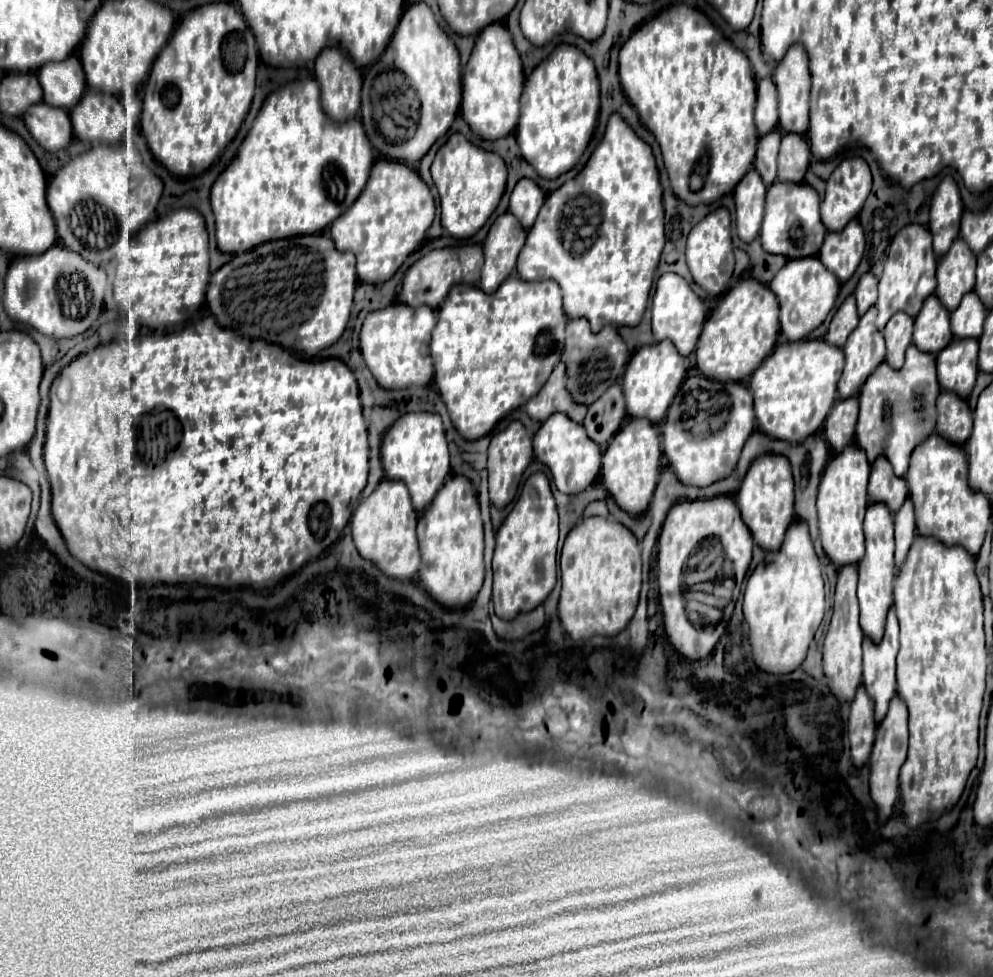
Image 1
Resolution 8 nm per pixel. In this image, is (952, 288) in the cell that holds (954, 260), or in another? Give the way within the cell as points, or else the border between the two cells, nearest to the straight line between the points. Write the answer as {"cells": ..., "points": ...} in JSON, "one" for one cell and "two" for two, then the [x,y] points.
{"cells":"one","points":[[942,273]]}

